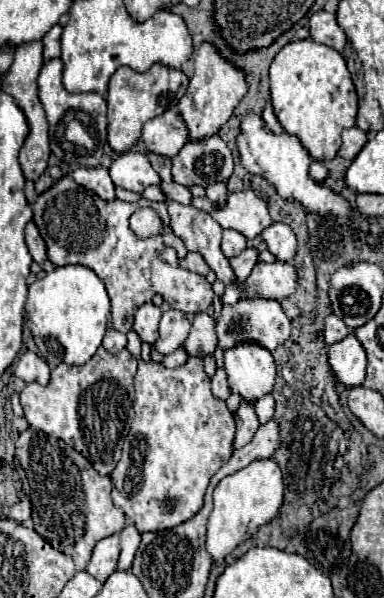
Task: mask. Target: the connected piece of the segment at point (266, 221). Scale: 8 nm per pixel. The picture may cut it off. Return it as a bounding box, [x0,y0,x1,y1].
[192,190,272,240]

